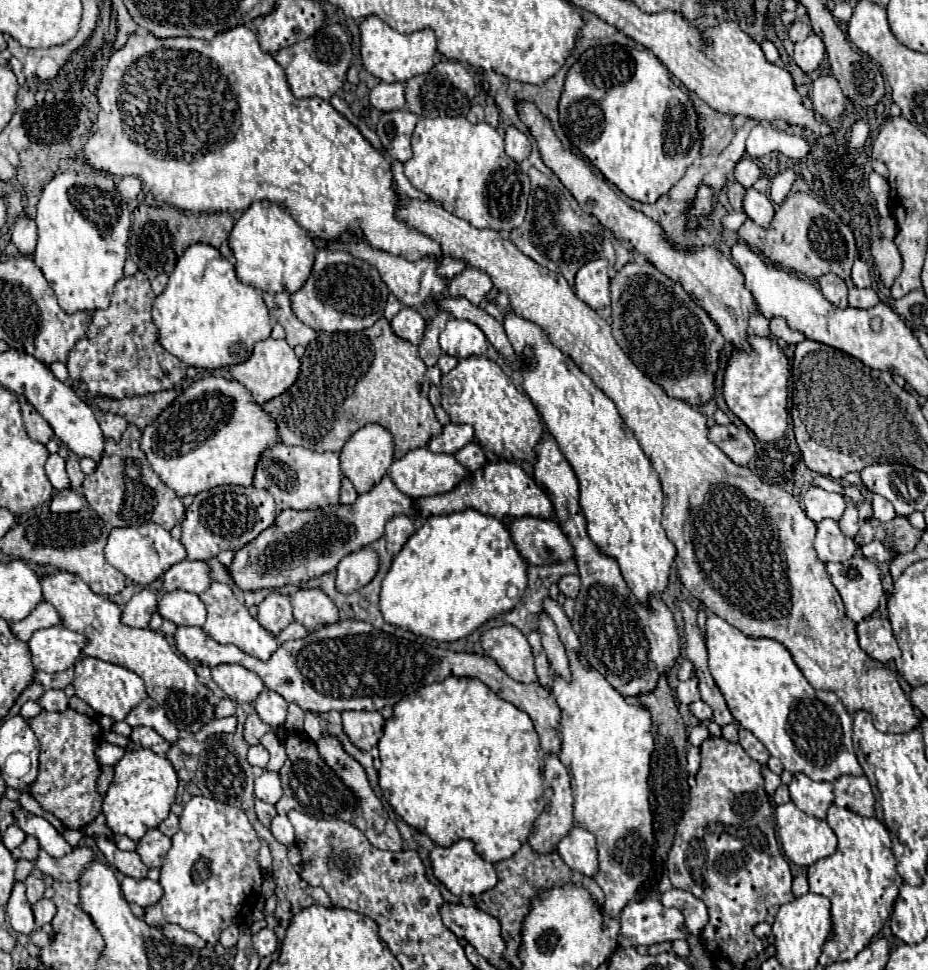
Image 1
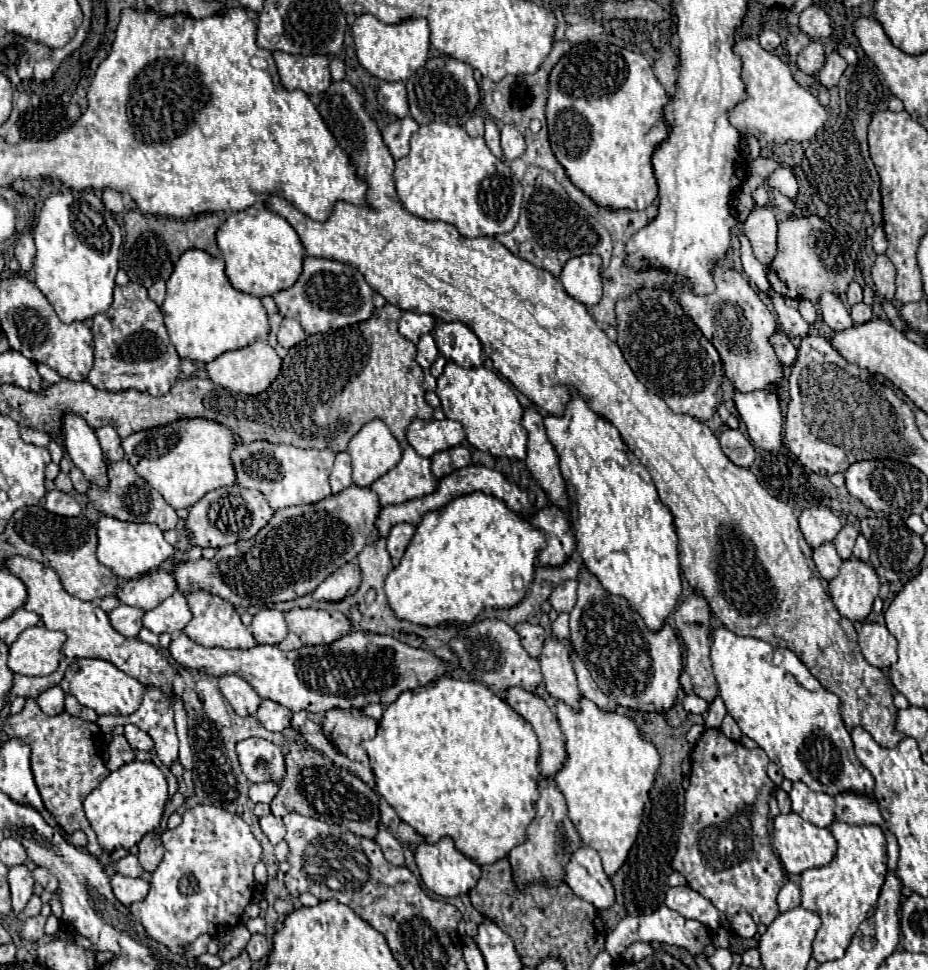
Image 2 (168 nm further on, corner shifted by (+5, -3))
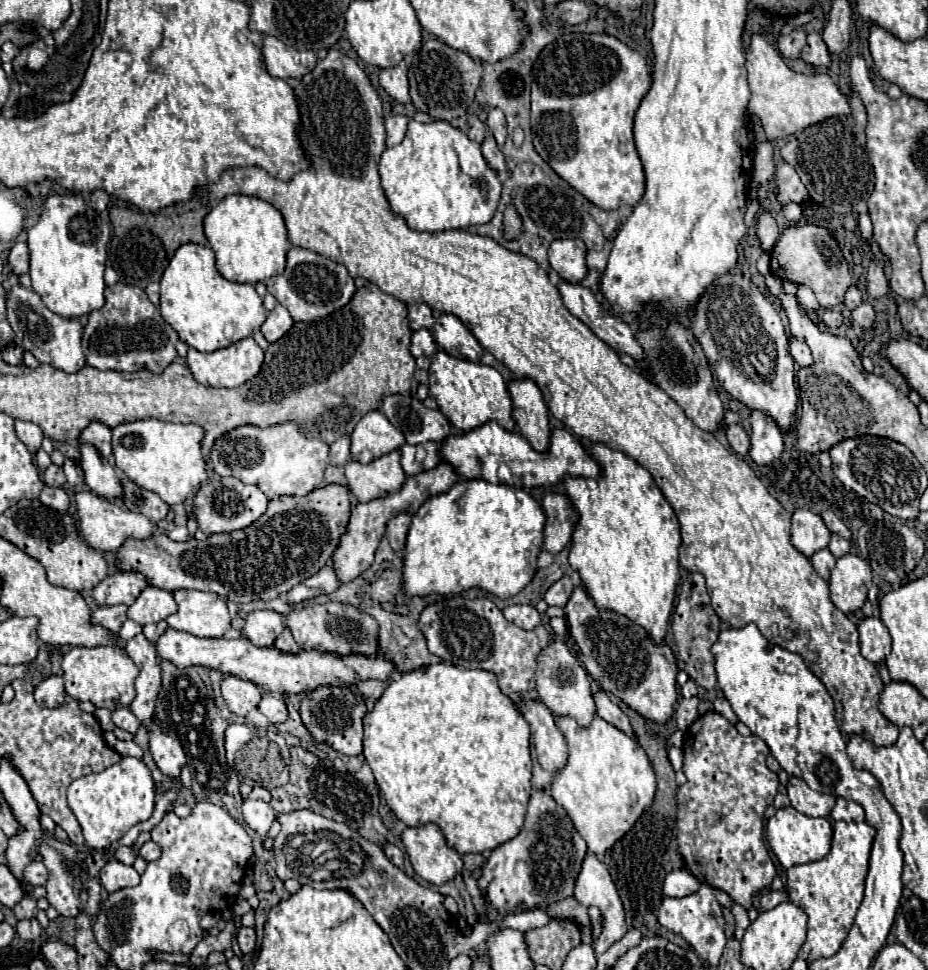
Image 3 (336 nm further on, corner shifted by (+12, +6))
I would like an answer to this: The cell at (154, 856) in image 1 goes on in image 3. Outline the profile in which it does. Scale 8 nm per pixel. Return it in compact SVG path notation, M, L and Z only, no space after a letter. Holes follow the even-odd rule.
M146 841L146 843L140 847L138 855L140 855L142 859L146 859L146 861L154 861L154 859L160 857L160 847L158 847L154 841Z

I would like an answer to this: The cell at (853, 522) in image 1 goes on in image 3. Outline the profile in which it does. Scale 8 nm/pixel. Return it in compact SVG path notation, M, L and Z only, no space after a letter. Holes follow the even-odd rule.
M832 535L830 537L830 545L828 545L828 549L832 551L832 555L834 557L842 557L842 555L846 555L848 551L850 551L850 543L846 541L846 539L842 539L840 535Z

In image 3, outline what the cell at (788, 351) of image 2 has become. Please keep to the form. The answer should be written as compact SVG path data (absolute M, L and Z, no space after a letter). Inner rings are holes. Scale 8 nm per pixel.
M788 335L788 349L790 349L790 355L794 357L794 361L798 365L812 365L812 355L810 355L810 349L806 343L794 339L792 335Z

